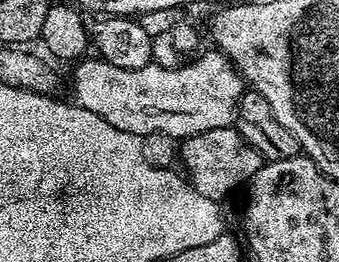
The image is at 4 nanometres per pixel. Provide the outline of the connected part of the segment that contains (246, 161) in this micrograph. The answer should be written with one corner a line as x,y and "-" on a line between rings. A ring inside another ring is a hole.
235,125
222,128
210,128
210,132
198,132
194,136
183,139
179,143
180,162
183,173
193,188
202,192
202,196
210,196
210,200
223,203
224,197
231,190
247,184
262,168
265,158
236,131

